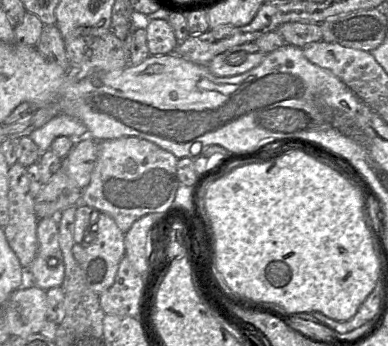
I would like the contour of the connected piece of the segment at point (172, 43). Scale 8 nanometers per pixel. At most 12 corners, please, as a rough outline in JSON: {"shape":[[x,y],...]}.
{"shape":[[143,18],[150,55],[175,52],[179,40],[167,20]]}

